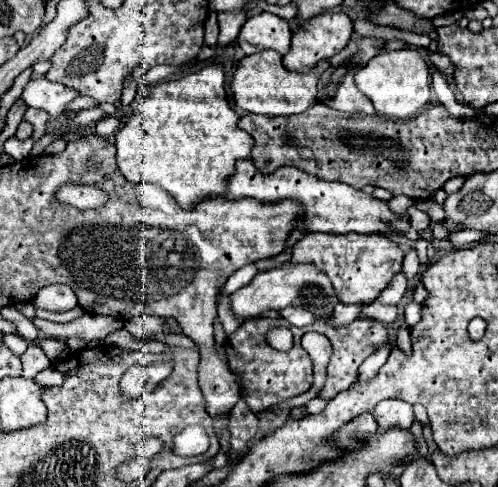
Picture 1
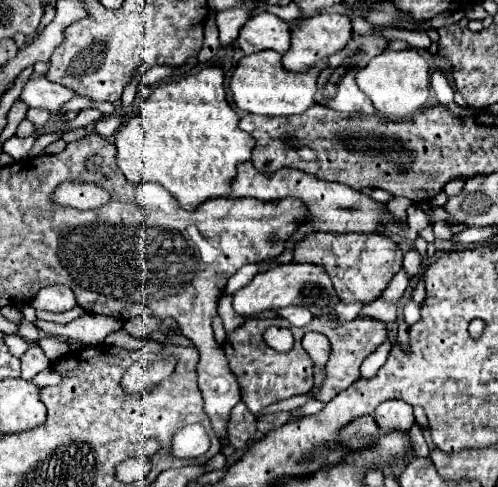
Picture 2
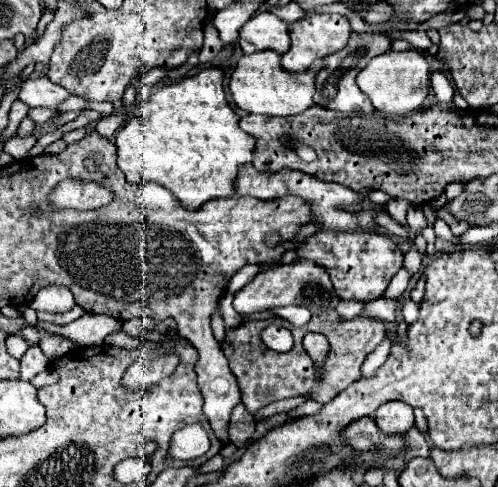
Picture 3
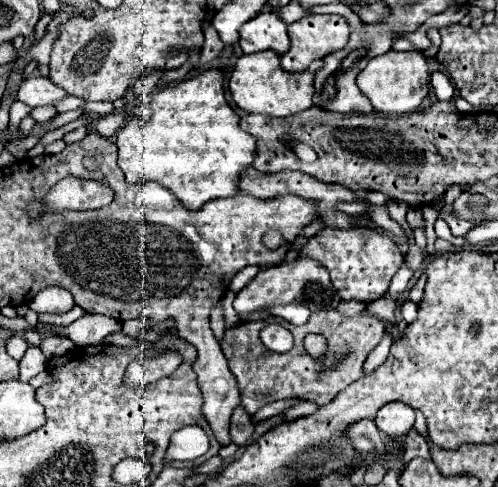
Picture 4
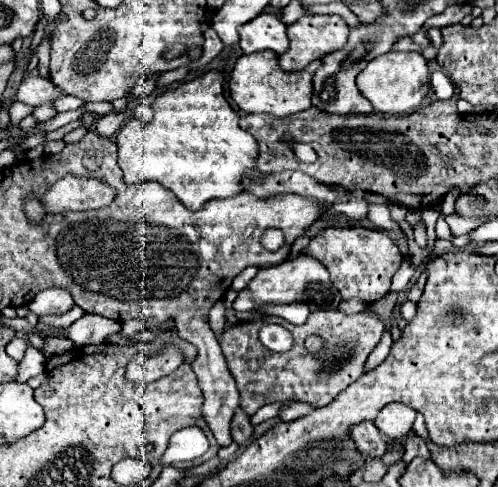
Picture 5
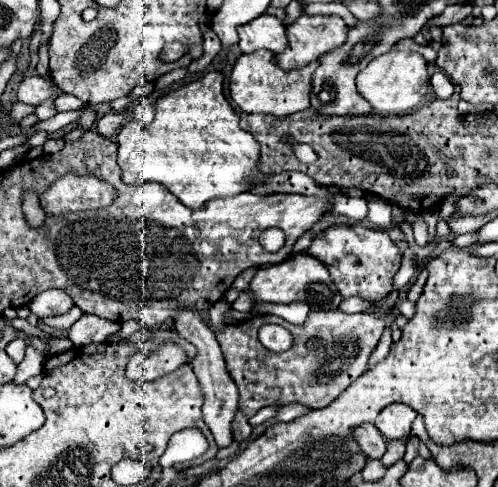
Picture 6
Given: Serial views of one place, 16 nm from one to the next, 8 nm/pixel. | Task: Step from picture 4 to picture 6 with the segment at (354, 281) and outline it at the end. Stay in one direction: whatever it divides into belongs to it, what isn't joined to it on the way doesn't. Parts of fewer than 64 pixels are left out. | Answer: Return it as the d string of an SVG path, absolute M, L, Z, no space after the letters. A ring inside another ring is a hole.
M362 224L326 228L312 240L306 252L324 262L342 298L356 296L368 302L378 302L392 290L392 278L402 262L402 254L386 230L366 228Z

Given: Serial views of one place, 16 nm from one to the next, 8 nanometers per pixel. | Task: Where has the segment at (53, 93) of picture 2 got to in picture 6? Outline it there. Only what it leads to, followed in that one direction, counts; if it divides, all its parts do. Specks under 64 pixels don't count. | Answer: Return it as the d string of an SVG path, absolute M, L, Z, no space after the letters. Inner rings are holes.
M26 76L22 82L20 82L20 88L18 88L18 100L24 102L24 104L30 104L30 106L40 106L44 104L48 98L52 96L60 96L56 94L56 88L44 80L42 76Z

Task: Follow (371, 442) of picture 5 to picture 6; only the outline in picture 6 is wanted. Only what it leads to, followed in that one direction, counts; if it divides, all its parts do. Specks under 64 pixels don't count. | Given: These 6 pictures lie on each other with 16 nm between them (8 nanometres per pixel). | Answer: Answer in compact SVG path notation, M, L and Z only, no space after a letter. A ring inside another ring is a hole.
M360 424L358 428L352 430L352 436L354 436L360 452L364 452L364 456L368 456L368 458L380 458L386 452L384 436L380 434L380 430L374 424Z

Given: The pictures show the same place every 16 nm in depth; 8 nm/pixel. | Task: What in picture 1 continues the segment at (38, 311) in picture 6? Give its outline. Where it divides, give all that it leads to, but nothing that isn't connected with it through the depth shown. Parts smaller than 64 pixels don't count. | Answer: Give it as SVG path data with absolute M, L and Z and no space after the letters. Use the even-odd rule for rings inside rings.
M54 284L54 286L44 286L44 288L40 288L40 292L38 292L36 298L32 300L32 304L34 304L36 308L44 308L44 310L68 312L68 310L72 310L78 302L76 302L76 294L72 292L72 288L62 286L62 284Z

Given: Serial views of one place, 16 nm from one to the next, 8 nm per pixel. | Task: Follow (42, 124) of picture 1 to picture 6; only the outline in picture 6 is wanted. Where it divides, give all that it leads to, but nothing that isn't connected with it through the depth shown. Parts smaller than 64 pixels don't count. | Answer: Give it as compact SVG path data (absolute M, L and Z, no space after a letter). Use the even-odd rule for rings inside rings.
M48 100L48 104L42 104L42 106L38 106L38 108L34 110L34 116L36 116L40 122L52 118L54 114L56 114L56 108L54 108L54 102L52 102L52 100Z

